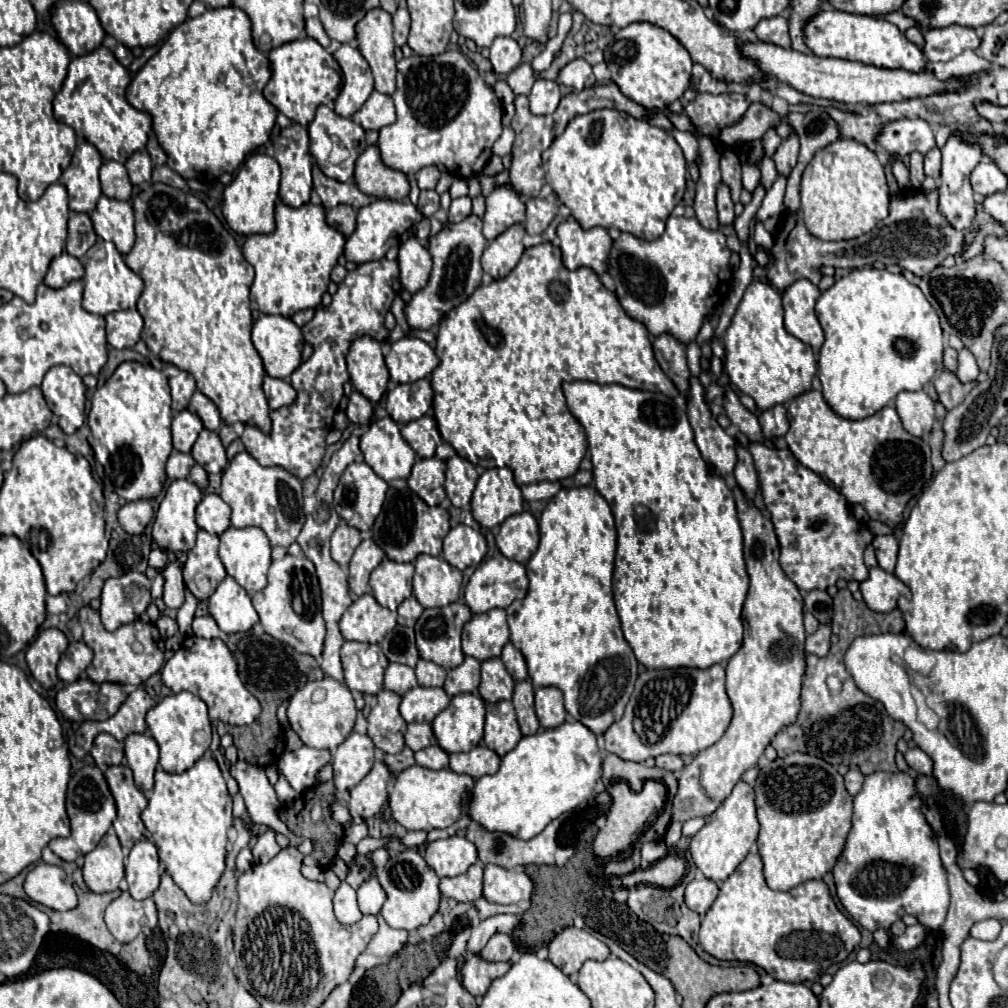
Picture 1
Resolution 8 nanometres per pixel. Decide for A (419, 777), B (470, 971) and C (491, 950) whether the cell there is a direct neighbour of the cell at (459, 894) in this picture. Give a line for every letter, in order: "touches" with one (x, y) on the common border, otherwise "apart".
A: apart
B: apart
C: apart

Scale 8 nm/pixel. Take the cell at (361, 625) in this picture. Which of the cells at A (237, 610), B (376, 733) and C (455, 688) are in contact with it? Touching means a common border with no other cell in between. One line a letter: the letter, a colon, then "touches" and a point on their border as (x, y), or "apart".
A: apart
B: apart
C: apart

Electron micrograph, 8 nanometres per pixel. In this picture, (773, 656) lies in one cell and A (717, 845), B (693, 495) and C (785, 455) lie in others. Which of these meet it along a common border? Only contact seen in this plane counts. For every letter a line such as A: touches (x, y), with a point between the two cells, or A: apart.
A: touches (731, 791)
B: touches (746, 572)
C: touches (779, 555)

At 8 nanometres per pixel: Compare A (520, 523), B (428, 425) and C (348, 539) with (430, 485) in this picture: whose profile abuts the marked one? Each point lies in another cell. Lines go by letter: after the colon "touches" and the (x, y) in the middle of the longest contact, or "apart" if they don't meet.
A: apart
B: touches (426, 456)
C: apart

